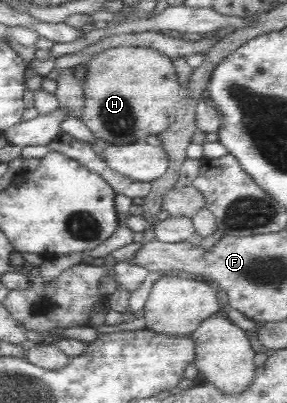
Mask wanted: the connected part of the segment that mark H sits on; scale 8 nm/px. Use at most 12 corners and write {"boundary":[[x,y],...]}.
{"boundary":[[110,47],[85,65],[80,121],[100,144],[166,132],[170,57]]}

